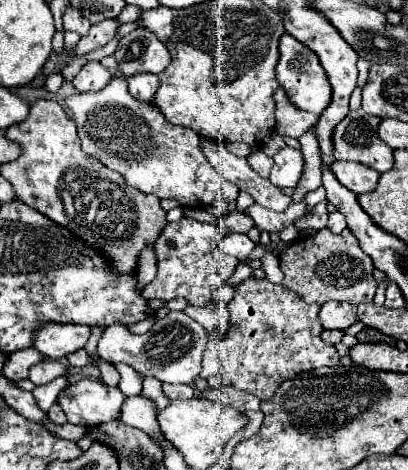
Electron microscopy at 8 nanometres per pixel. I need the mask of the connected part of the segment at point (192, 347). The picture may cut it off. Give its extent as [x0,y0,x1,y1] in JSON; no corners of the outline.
[97,312,207,384]

